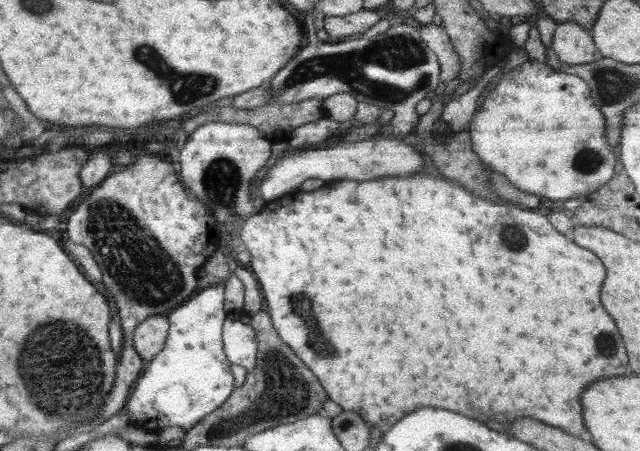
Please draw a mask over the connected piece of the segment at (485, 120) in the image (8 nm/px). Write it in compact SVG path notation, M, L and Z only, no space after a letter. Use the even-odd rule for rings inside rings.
M529 59L506 73L487 95L482 109L477 105L468 125L473 150L485 165L506 175L520 191L561 204L567 199L586 197L616 175L616 155L604 139L604 115L590 99L587 83L576 75L558 72L548 63Z

